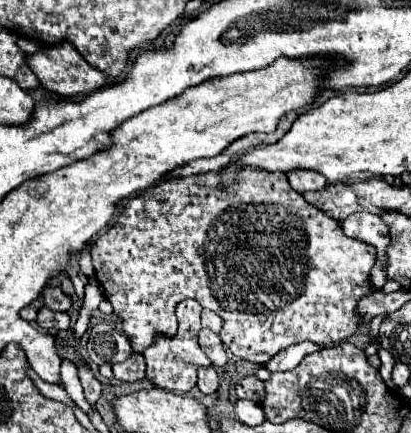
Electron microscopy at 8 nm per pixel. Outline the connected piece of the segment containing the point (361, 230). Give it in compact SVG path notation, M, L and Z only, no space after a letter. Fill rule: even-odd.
M361 211L361 213L353 213L349 215L343 223L343 231L347 237L355 237L361 239L365 243L371 243L377 249L377 261L373 265L371 271L371 283L375 289L381 289L387 281L387 245L389 241L389 229L383 223L383 219L379 215Z

